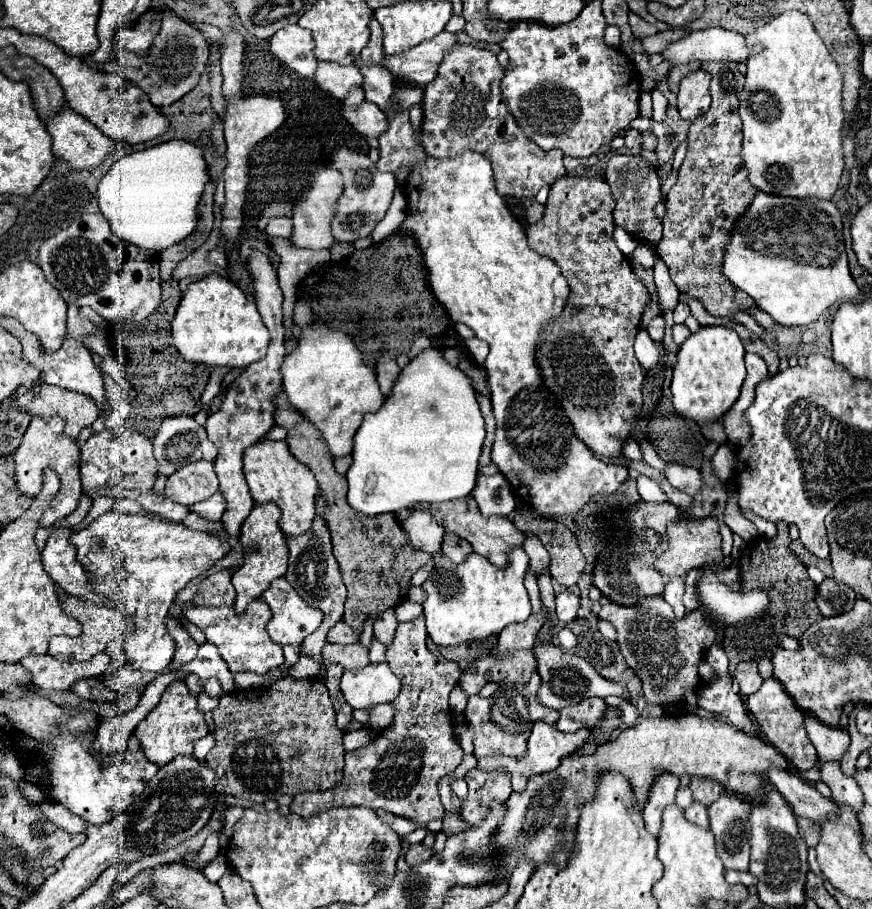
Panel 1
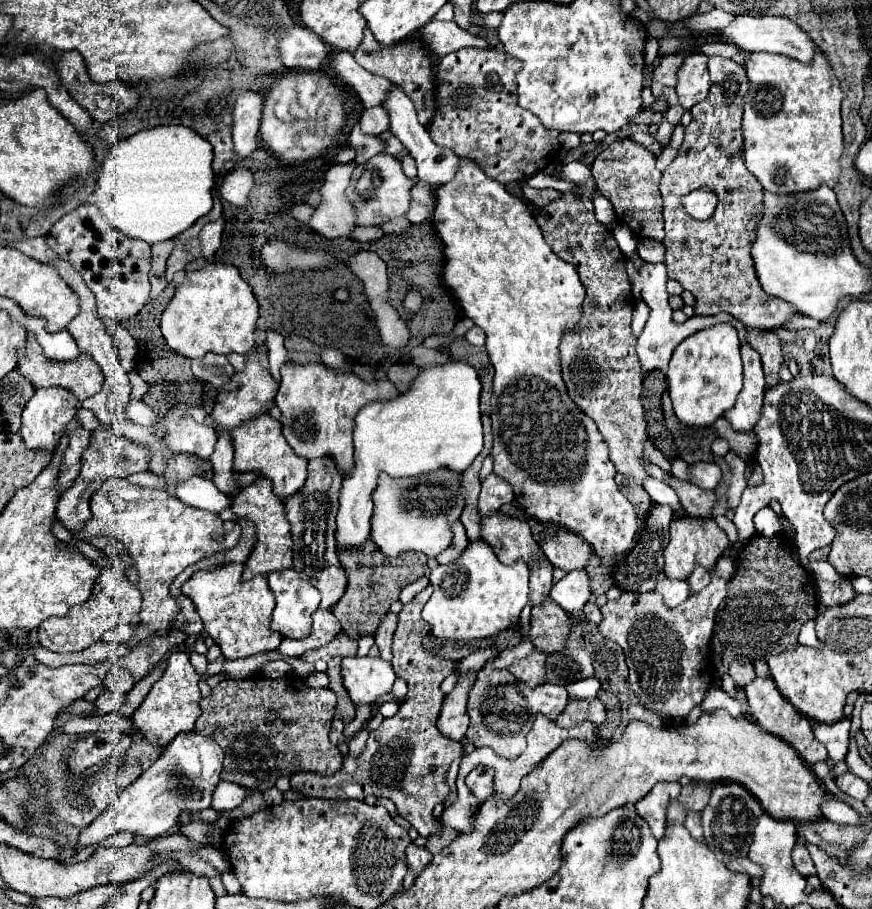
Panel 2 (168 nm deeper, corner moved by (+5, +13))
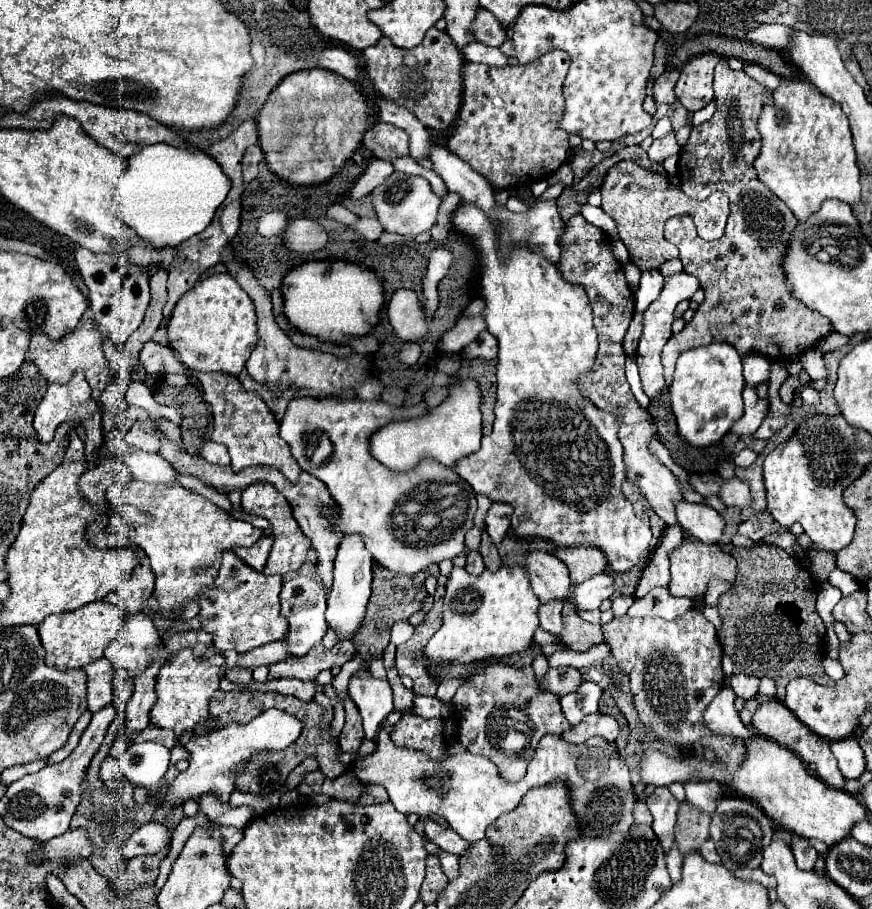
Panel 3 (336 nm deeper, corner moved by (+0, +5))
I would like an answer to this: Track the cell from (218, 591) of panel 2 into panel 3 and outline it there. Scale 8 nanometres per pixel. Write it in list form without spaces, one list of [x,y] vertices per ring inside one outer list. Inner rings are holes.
[[[230,550],[224,552],[222,566],[218,576],[214,578],[214,586],[202,588],[196,600],[200,606],[202,630],[214,634],[216,650],[236,650],[238,654],[244,654],[268,642],[282,640],[288,632],[288,624],[280,616],[280,586],[280,576],[264,576],[260,572],[254,572],[252,568],[244,566],[240,558],[234,558]]]

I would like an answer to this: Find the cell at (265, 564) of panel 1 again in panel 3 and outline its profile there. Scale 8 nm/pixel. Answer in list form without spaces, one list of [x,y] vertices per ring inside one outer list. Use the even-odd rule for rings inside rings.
[[[254,482],[250,484],[244,492],[242,492],[242,508],[248,512],[248,514],[256,514],[256,516],[262,516],[270,522],[272,526],[272,534],[274,534],[274,546],[270,550],[270,556],[268,556],[268,562],[262,570],[262,574],[266,576],[272,576],[272,574],[278,574],[278,576],[286,576],[288,572],[294,572],[298,570],[306,556],[308,556],[308,550],[312,548],[308,538],[302,534],[300,526],[296,524],[294,516],[292,516],[292,508],[288,504],[288,500],[268,482]]]

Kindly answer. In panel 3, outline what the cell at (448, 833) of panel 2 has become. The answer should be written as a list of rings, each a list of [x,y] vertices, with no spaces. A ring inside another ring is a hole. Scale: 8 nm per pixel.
[[[442,850],[436,856],[438,856],[440,866],[442,866],[442,872],[448,876],[448,880],[456,878],[456,874],[458,874],[458,856],[456,854],[448,854],[448,852],[442,852]]]

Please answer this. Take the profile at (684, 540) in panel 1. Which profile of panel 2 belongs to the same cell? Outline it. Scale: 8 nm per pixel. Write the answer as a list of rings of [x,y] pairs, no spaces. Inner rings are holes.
[[[681,516],[671,522],[671,540],[665,548],[665,574],[667,578],[673,580],[687,580],[697,564],[701,564],[707,570],[713,570],[719,556],[725,552],[729,546],[727,534],[717,526],[713,518],[691,518],[691,516]]]

